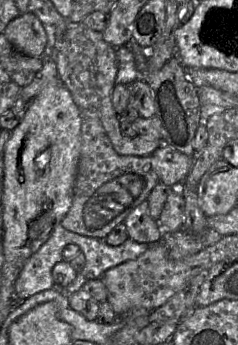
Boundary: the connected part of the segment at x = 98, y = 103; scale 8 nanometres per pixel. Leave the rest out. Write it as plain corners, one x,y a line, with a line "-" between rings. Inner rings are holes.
68,20
68,28
55,54
55,62
58,78
70,91
75,104
81,110
98,111
105,132
119,155
150,156
163,144
162,138
139,135
128,138
121,133
120,115
114,110
112,104
112,92
118,73
116,48
103,39
102,32
90,29
83,22
74,23

